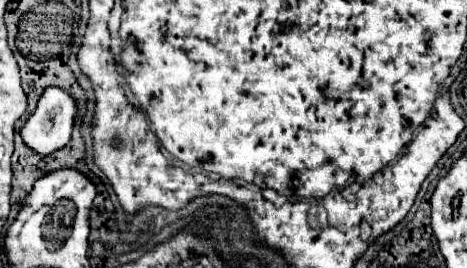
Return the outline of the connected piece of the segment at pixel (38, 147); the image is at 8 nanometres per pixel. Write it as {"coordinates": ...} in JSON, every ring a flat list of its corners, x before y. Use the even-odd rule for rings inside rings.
{"coordinates":[[47,88,37,102,35,112,21,126,21,138,27,148,39,156,61,150,73,132,75,100,61,88]]}

